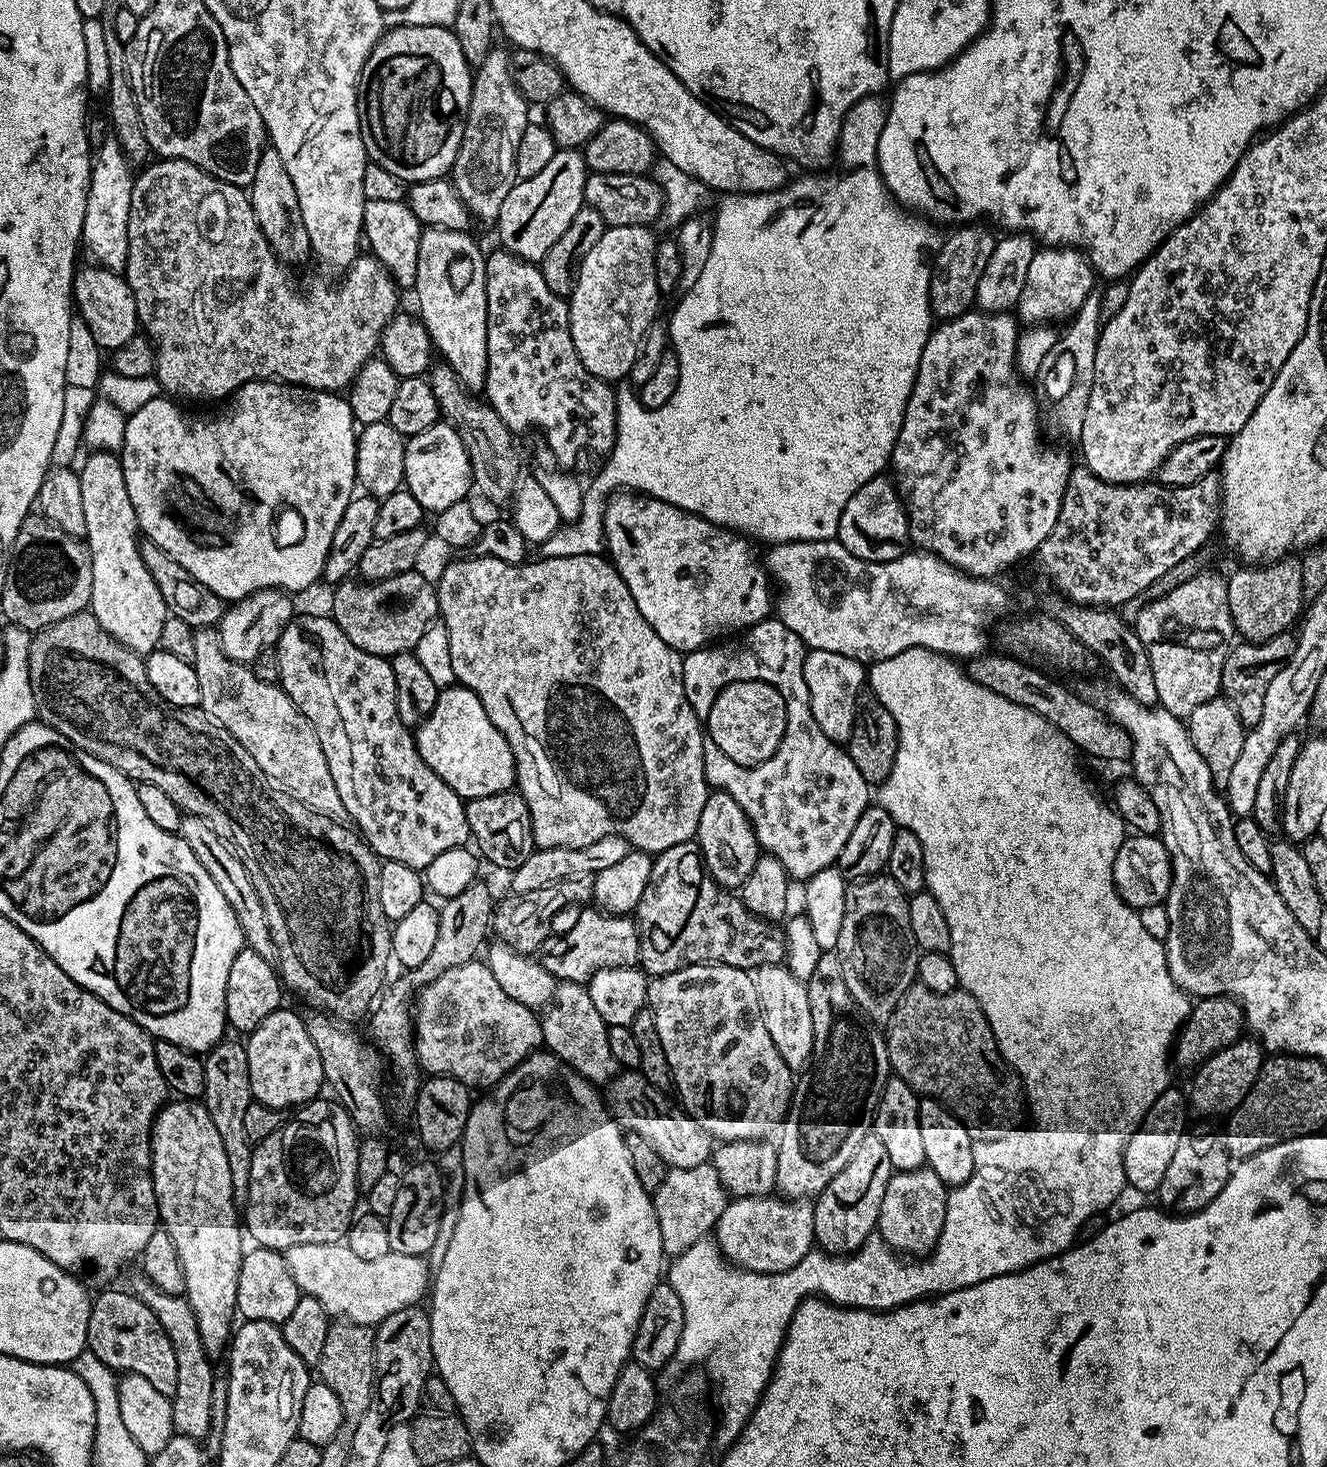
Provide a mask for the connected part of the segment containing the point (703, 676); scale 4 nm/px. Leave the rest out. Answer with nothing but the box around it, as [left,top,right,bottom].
[684,618,870,882]

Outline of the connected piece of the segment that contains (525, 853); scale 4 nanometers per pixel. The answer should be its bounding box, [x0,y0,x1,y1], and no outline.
[464,790,534,870]

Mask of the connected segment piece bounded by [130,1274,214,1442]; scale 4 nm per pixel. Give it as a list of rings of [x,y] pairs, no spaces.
[[[136,1274],[130,1288],[138,1299],[146,1302],[146,1306],[150,1306],[150,1310],[154,1310],[178,1358],[178,1386],[170,1397],[176,1431],[179,1435],[188,1436],[194,1441],[203,1441],[212,1428],[210,1426],[210,1394],[214,1373],[212,1373],[213,1361],[206,1354],[202,1346],[202,1338],[198,1334],[198,1322],[194,1318],[194,1310],[190,1310],[190,1302],[183,1296],[166,1294],[158,1290],[158,1286],[154,1286],[154,1282],[150,1282],[142,1274]]]

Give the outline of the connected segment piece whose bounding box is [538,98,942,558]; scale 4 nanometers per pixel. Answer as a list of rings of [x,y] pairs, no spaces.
[[[865,98],[859,100],[849,112],[844,115],[844,125],[840,127],[840,138],[838,141],[838,161],[840,160],[840,176],[836,172],[825,171],[823,174],[804,174],[801,180],[793,179],[791,182],[778,189],[776,192],[763,192],[762,194],[728,194],[723,197],[724,200],[716,208],[716,216],[712,220],[712,253],[710,258],[706,258],[706,270],[702,270],[702,278],[694,282],[694,286],[683,293],[684,297],[680,300],[680,305],[672,312],[670,319],[670,348],[675,352],[680,367],[680,377],[678,378],[678,390],[674,390],[674,398],[666,402],[666,406],[661,408],[647,408],[642,406],[639,395],[631,381],[623,380],[617,383],[615,387],[616,394],[616,441],[611,452],[607,453],[604,469],[596,476],[596,481],[587,485],[584,494],[584,514],[579,520],[569,523],[567,527],[561,526],[553,536],[546,538],[538,546],[538,552],[541,557],[553,556],[554,558],[570,558],[571,556],[581,556],[582,554],[596,554],[601,551],[602,541],[604,540],[604,505],[606,498],[611,497],[617,490],[631,490],[637,494],[653,496],[662,502],[670,502],[687,512],[693,512],[696,516],[701,516],[703,520],[709,520],[711,524],[718,524],[721,528],[735,530],[753,541],[768,540],[769,545],[788,544],[792,540],[830,540],[833,539],[838,530],[838,522],[842,518],[842,510],[846,510],[846,502],[854,498],[854,494],[870,478],[881,475],[889,467],[894,442],[900,439],[902,422],[906,414],[906,402],[912,393],[912,387],[918,374],[918,366],[922,358],[922,350],[926,350],[928,336],[932,333],[934,327],[934,317],[932,307],[930,306],[930,278],[932,277],[932,262],[937,252],[940,251],[942,243],[942,232],[935,223],[929,222],[923,215],[913,214],[897,204],[892,198],[891,192],[884,184],[884,179],[880,173],[880,167],[876,165],[878,158],[878,138],[884,129],[884,123],[888,117],[885,101],[880,98]]]

